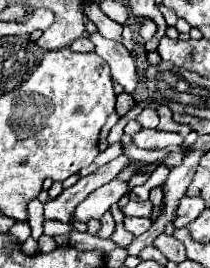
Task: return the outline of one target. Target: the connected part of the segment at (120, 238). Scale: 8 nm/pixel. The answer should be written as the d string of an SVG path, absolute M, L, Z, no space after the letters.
M119 222L117 226L115 226L115 232L113 232L113 236L109 236L109 240L113 240L119 248L127 248L127 244L129 242L133 242L133 236L125 230L125 226Z

